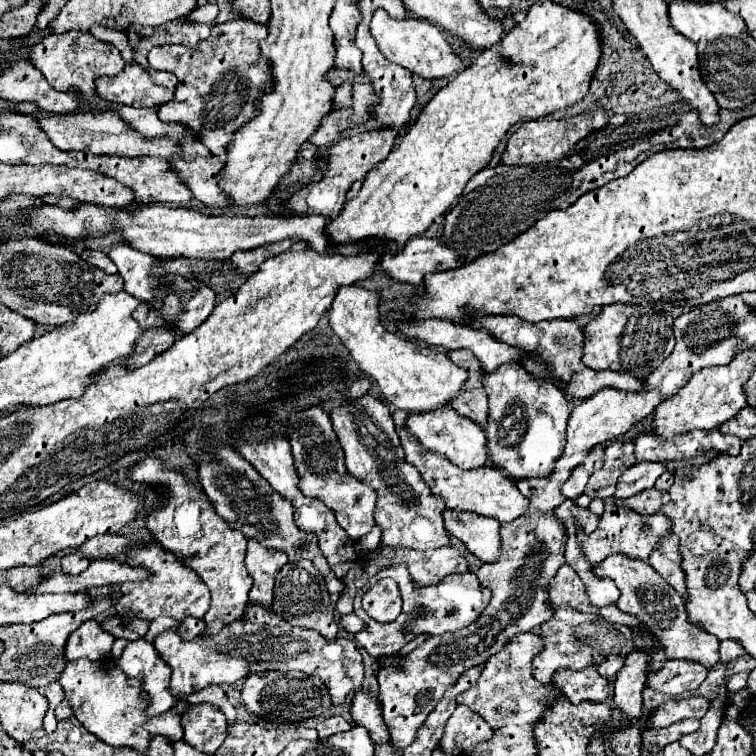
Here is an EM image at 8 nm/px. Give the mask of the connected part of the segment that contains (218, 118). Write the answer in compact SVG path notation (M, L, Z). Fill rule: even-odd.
M235 19L221 25L213 25L213 31L205 43L197 49L177 47L177 45L159 45L149 51L149 65L158 71L171 71L177 75L179 85L175 89L175 97L159 107L159 119L163 121L179 121L193 127L193 123L201 123L195 131L205 147L213 153L213 157L223 157L225 145L231 139L233 131L247 123L253 117L253 101L259 91L269 87L269 65L259 57L259 41L265 39L267 27L249 19Z

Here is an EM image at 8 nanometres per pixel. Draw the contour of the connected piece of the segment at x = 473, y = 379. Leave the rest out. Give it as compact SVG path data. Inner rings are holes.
M451 351L449 357L455 365L459 365L461 369L465 369L469 373L465 391L461 391L461 395L457 399L453 399L451 407L459 415L469 417L473 423L485 427L485 423L489 419L489 407L487 407L487 393L483 387L485 371L483 371L481 363L467 351Z

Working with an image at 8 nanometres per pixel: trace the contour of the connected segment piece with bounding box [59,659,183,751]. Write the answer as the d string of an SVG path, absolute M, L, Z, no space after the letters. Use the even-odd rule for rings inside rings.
M69 661L61 673L59 683L65 691L63 701L69 703L75 719L113 747L133 747L137 751L145 751L149 739L157 733L171 741L183 739L179 723L181 717L173 715L173 711L167 711L159 717L145 717L143 709L147 707L147 701L139 697L141 687L137 687L133 679L125 679L125 675L121 675L121 671L117 671L117 667L113 667L109 661Z

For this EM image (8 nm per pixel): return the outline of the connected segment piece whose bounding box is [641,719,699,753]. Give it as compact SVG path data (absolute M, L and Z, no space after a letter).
M687 719L687 721L681 721L681 723L673 723L669 727L663 727L663 729L653 729L653 727L647 727L641 731L641 739L643 739L643 749L649 751L649 753L657 753L661 751L665 745L677 741L681 735L685 733L693 733L699 725L699 719Z

